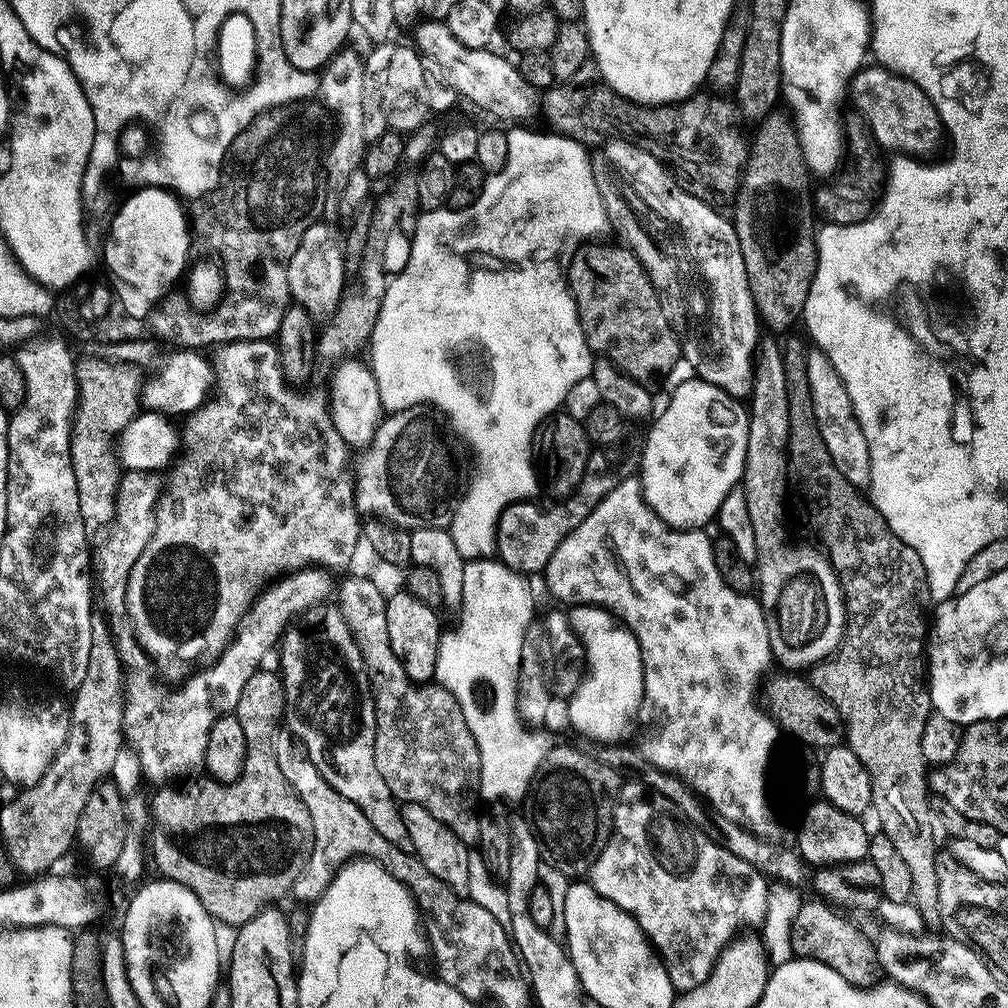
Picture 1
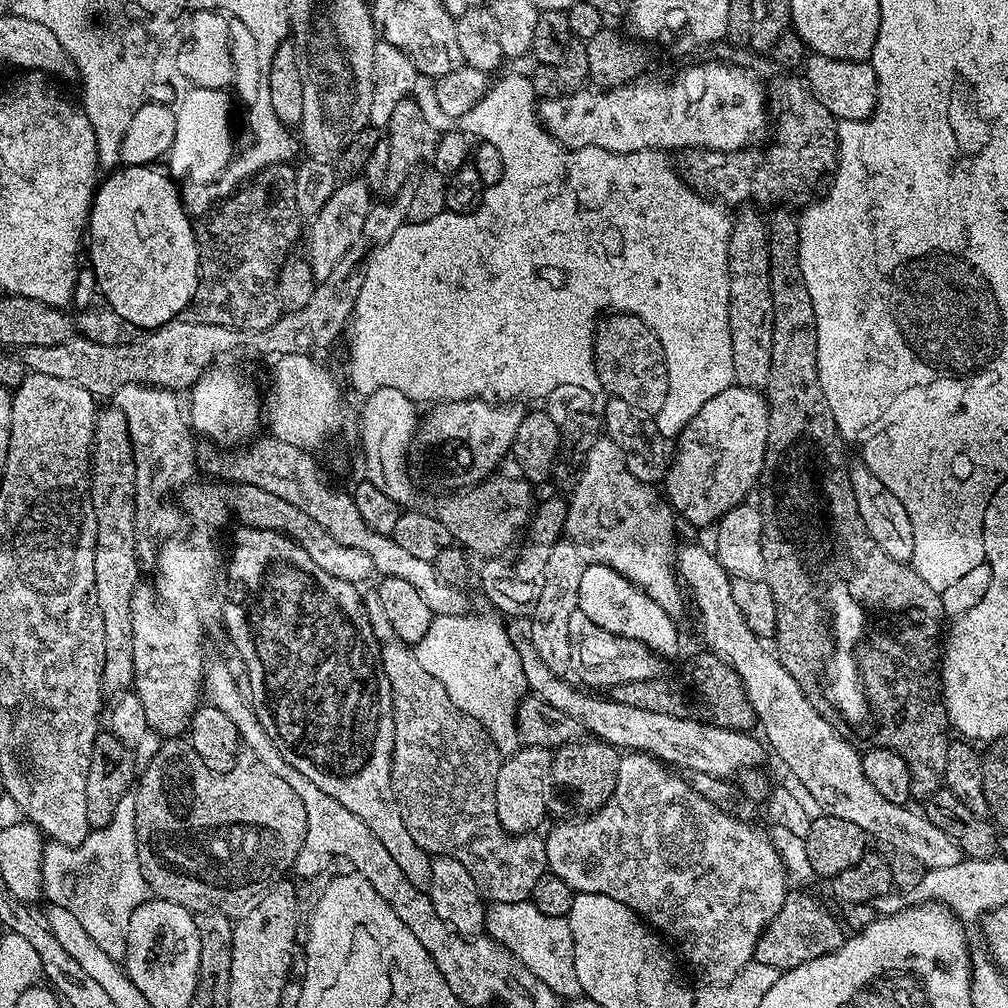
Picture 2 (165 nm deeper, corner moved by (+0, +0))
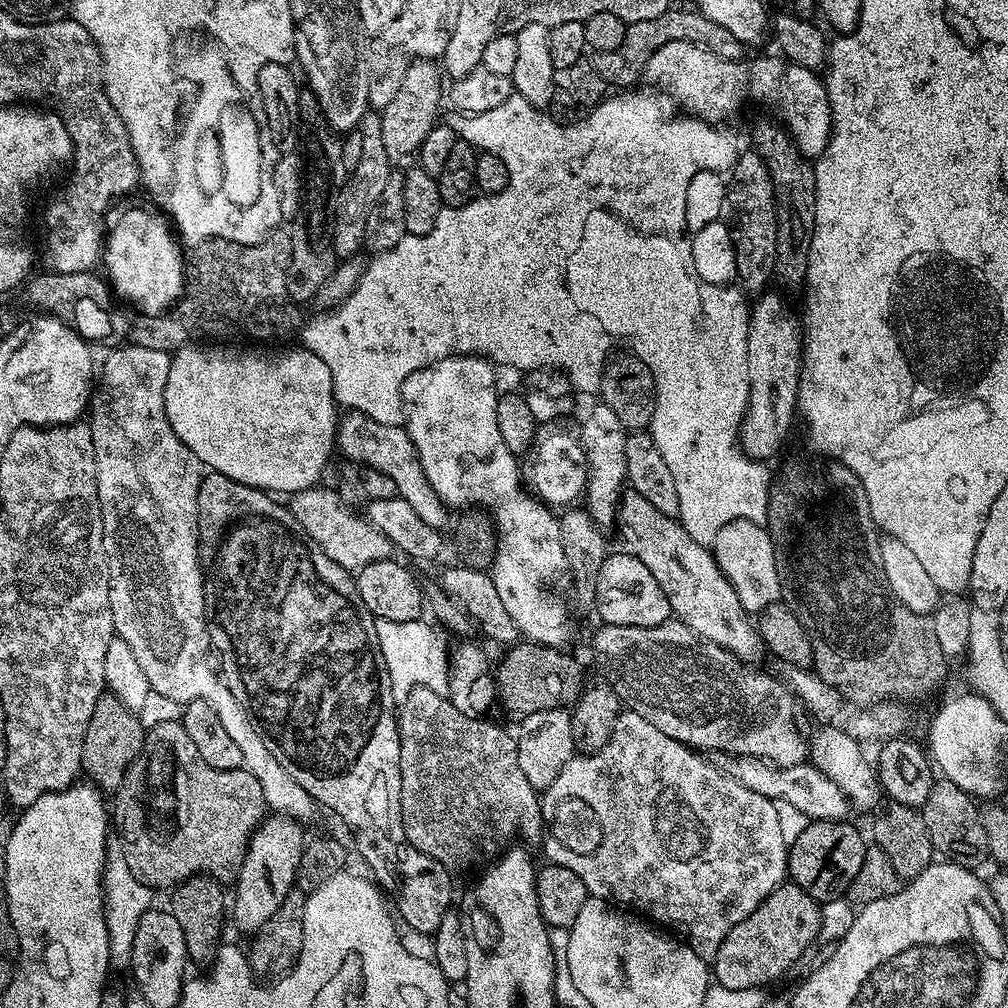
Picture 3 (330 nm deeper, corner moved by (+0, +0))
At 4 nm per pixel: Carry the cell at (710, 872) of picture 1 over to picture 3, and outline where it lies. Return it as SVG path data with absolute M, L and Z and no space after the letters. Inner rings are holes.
M624 710L614 722L614 730L606 746L591 754L573 755L572 760L566 762L566 766L558 774L558 778L554 778L552 787L543 789L542 804L545 809L556 808L552 816L550 812L550 823L546 828L547 835L552 835L553 842L557 844L556 853L550 856L551 863L566 866L566 870L574 870L574 874L582 878L595 899L607 900L613 905L627 906L629 909L637 908L632 910L641 917L649 921L657 920L652 922L657 925L665 924L660 925L665 929L673 928L668 930L679 934L700 957L712 962L715 961L726 934L730 934L730 930L734 930L734 926L738 926L738 922L742 922L742 918L754 911L778 885L785 883L788 876L788 844L782 840L781 827L778 826L777 811L774 810L772 800L748 789L743 779L736 777L735 780L734 777L719 772L710 761L703 758L708 759L687 744L680 744L674 738L662 734L658 726L650 726L650 722L646 722L646 718L642 718L637 712Z

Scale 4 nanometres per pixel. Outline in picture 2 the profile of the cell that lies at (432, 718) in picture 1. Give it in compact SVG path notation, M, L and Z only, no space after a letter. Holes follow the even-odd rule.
M399 642L391 643L392 644L381 643L379 645L378 663L386 674L386 678L390 682L390 690L392 691L392 717L394 718L392 789L394 790L396 801L400 807L402 822L406 822L406 830L410 830L414 842L418 842L418 846L422 846L422 850L426 850L432 856L458 858L458 862L462 862L462 866L466 866L466 870L470 870L470 878L474 878L480 895L484 897L485 901L491 903L514 903L522 902L523 900L531 901L534 886L538 886L538 878L542 878L548 872L546 846L544 845L543 835L513 834L507 832L498 822L498 814L496 813L496 783L498 782L498 770L500 769L502 755L494 746L494 742L488 736L488 732L483 725L474 718L470 718L462 710L458 710L458 706L454 706L454 702L450 702L450 694L446 694L446 686L442 686L442 682L438 682L438 678L434 678L434 674L430 674L418 663L415 651L407 644L401 644Z

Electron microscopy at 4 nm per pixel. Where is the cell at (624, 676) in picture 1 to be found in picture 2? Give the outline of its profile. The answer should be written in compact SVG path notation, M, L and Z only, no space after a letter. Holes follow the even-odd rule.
M588 564L582 570L579 583L578 608L594 626L602 626L602 630L610 630L610 634L628 638L657 657L672 656L680 644L680 632L676 629L673 617L662 606L658 606L641 588L634 586L616 570L601 564Z

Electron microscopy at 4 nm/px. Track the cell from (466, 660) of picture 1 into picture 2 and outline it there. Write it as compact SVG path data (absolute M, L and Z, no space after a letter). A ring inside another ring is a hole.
M472 615L433 616L426 638L414 645L414 651L418 663L446 686L450 702L483 725L502 756L512 755L522 744L516 711L528 687L519 650L499 615Z

